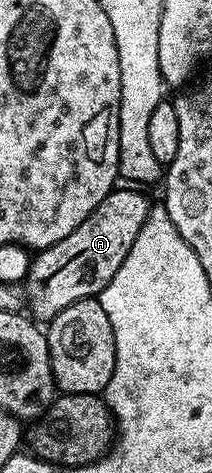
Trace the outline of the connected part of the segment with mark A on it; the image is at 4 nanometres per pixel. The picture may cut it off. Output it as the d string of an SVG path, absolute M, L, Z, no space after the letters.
M128 185L122 187L113 189L96 206L94 213L90 213L90 217L86 217L86 221L82 221L82 225L78 225L78 229L74 229L74 233L62 237L62 241L58 241L54 245L43 248L33 258L28 270L28 278L22 284L26 311L33 320L51 321L58 313L62 313L62 309L74 305L74 301L99 296L100 291L106 289L106 285L110 285L114 273L118 273L118 265L122 265L122 261L126 261L126 253L130 253L130 245L134 245L134 237L138 237L138 229L142 229L150 206L150 200L140 192L143 190L133 189Z

